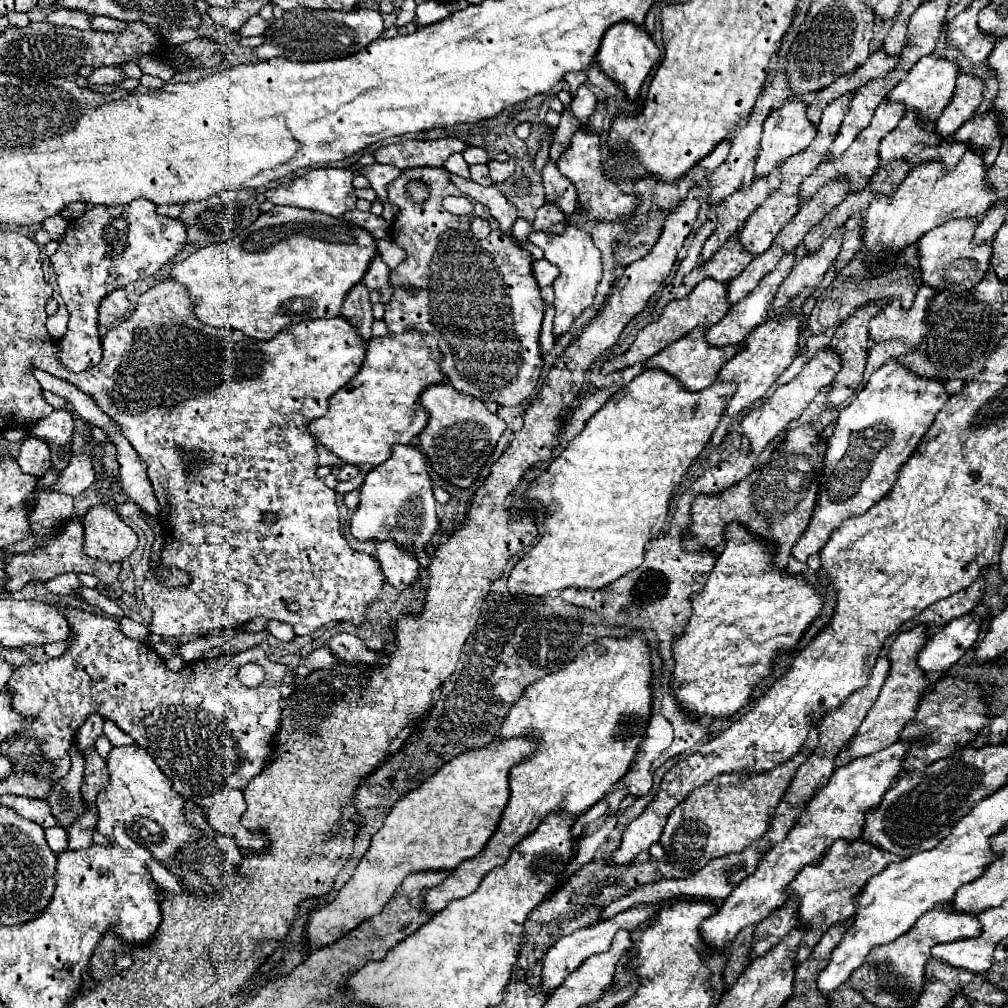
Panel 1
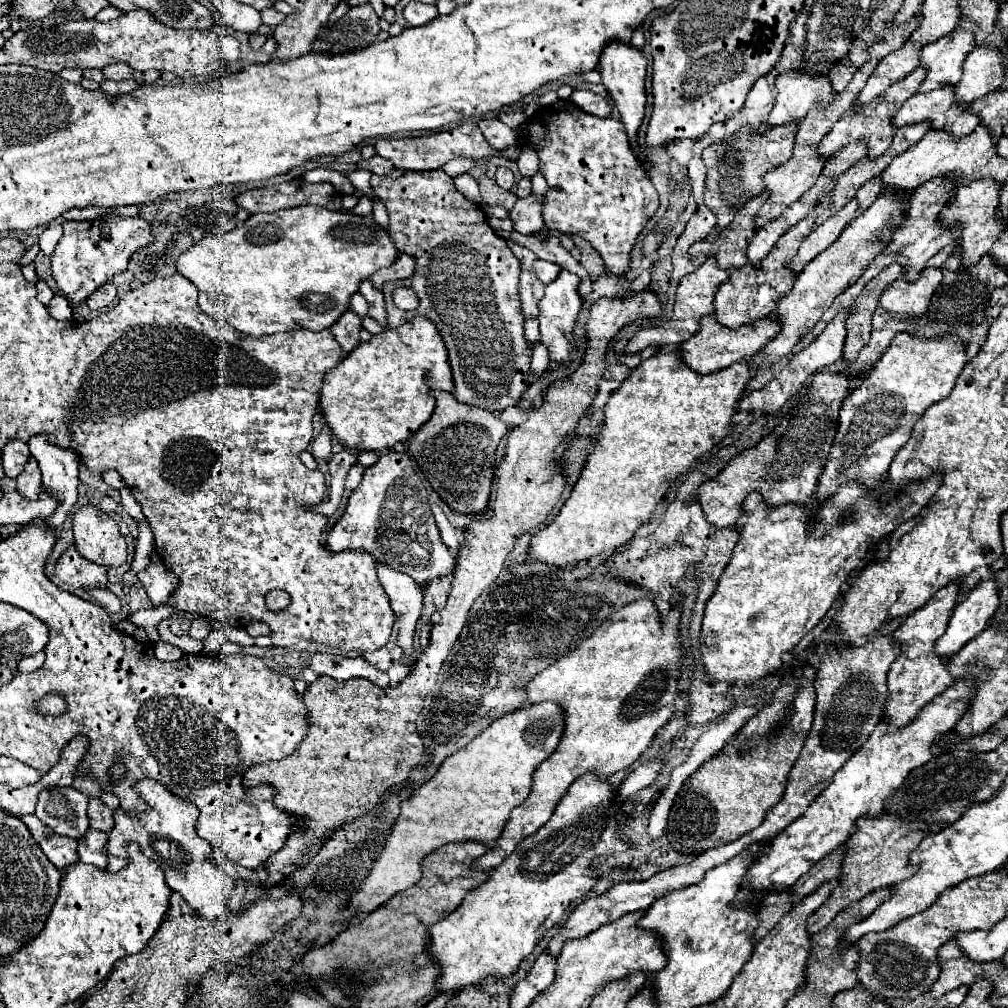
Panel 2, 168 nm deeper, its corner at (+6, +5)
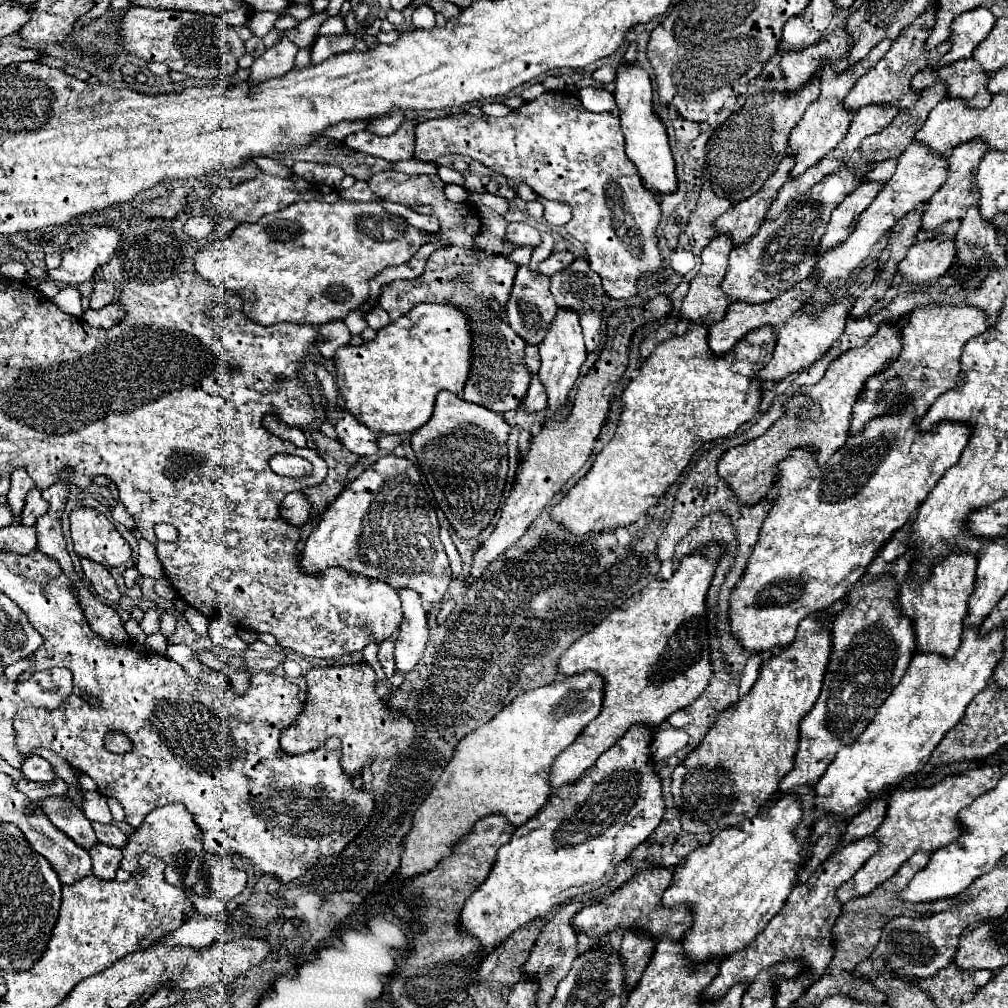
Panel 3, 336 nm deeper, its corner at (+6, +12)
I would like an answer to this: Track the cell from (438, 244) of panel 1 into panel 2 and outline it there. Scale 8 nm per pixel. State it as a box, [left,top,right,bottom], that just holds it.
[370,171,532,411]

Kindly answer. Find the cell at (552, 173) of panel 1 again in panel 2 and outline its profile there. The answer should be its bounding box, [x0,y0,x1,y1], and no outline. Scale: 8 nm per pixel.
[510,197,544,235]

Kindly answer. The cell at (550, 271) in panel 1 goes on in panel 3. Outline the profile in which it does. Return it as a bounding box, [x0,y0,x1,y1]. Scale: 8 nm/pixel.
[538,250,576,276]

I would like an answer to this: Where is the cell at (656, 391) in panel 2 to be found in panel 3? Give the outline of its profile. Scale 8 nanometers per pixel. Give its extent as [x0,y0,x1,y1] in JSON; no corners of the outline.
[550,326,776,536]

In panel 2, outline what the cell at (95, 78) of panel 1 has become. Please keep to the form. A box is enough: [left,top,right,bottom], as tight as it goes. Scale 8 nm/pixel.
[102,63,132,81]

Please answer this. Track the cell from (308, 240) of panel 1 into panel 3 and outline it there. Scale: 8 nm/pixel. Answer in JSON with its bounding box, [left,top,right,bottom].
[194,202,426,326]

